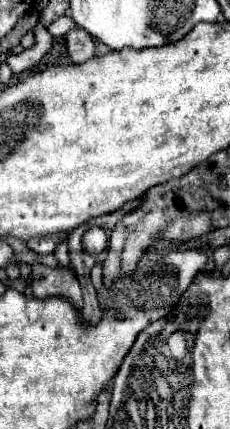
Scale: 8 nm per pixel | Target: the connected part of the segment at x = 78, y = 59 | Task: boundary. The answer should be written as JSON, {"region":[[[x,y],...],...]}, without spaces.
{"region":[[[74,27],[72,31],[66,33],[66,47],[74,63],[84,63],[96,57],[96,41],[80,27]]]}

